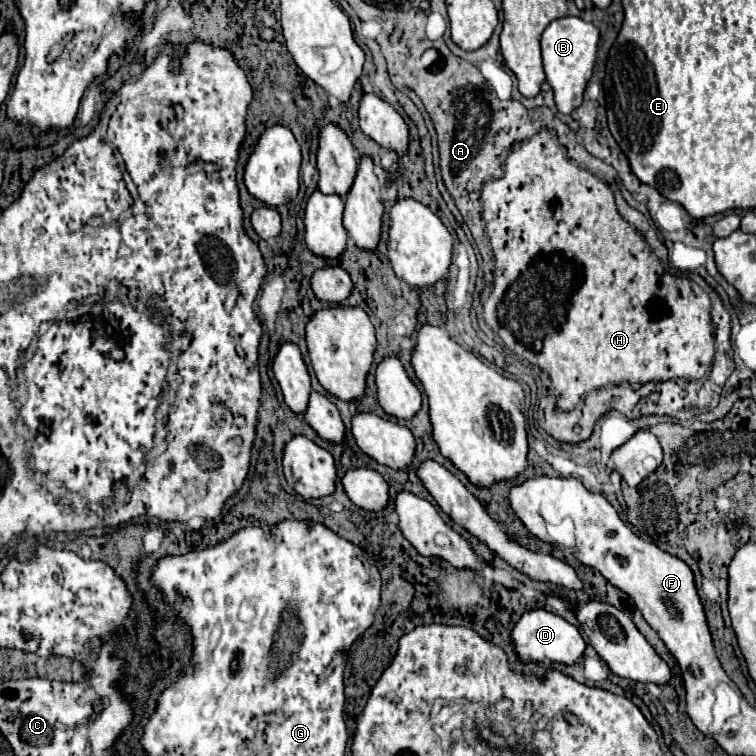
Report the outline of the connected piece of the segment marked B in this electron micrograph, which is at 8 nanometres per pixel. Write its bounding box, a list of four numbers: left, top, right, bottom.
[542,16,598,114]

